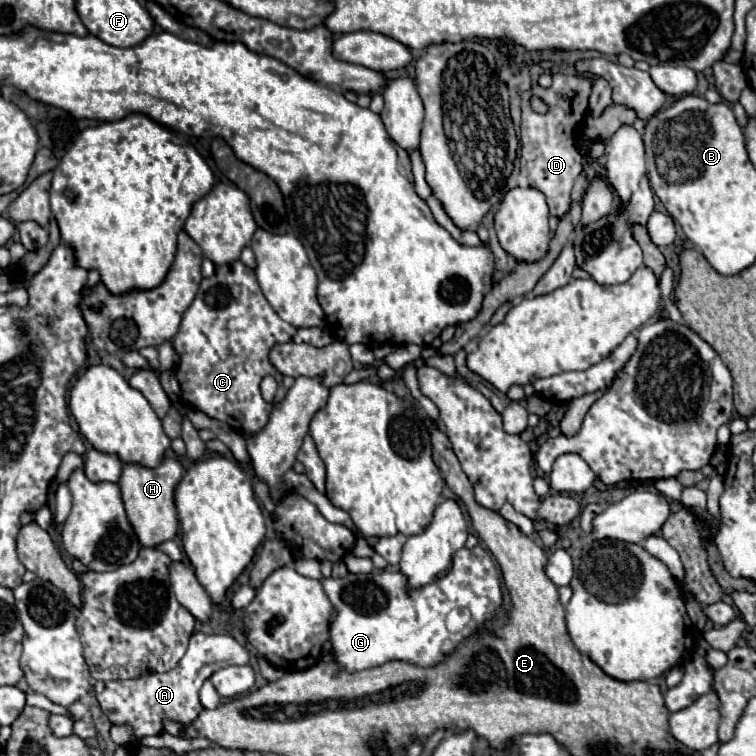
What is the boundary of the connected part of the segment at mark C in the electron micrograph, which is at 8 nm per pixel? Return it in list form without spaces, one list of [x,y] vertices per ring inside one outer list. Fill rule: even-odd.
[[[241,261],[217,265],[215,269],[217,271],[213,277],[207,277],[201,281],[199,293],[191,303],[191,307],[185,311],[179,333],[171,341],[173,349],[179,355],[179,363],[173,367],[173,373],[181,385],[181,403],[187,409],[201,411],[211,419],[227,423],[243,437],[251,437],[267,425],[271,411],[285,399],[285,393],[287,393],[287,389],[283,387],[283,375],[277,373],[277,369],[269,361],[269,351],[277,343],[289,343],[295,337],[297,329],[285,323],[283,319],[279,319],[279,315],[275,315],[275,311],[271,309],[271,305],[261,293],[261,287],[257,283],[253,269],[245,267]],[[265,375],[273,375],[279,383],[277,395],[271,403],[263,401],[259,391],[259,383]]]

